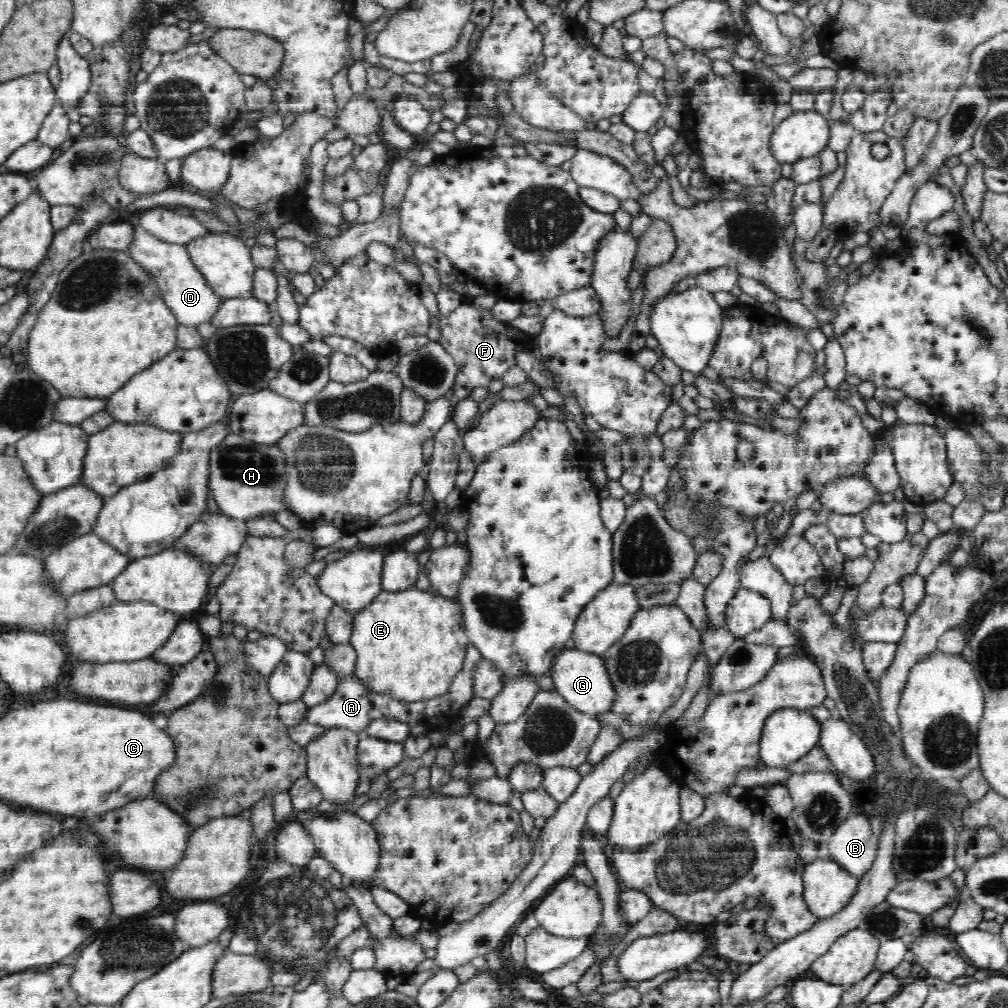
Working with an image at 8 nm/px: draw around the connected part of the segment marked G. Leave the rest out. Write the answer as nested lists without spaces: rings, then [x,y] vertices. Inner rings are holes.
[[[566,649],[560,654],[550,670],[555,690],[558,691],[567,702],[588,718],[600,718],[604,714],[614,712],[617,705],[617,687],[613,685],[609,670],[606,668],[602,656],[583,653],[574,649]]]

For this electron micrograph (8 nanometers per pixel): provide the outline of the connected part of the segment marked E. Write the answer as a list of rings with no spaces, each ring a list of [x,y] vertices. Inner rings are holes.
[[[412,589],[397,593],[382,592],[376,601],[354,617],[351,645],[358,653],[354,676],[372,690],[415,702],[446,694],[454,677],[462,670],[472,646],[465,629],[465,615],[457,599],[440,595],[436,590]]]

